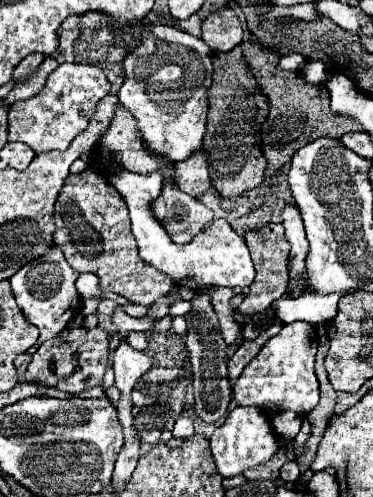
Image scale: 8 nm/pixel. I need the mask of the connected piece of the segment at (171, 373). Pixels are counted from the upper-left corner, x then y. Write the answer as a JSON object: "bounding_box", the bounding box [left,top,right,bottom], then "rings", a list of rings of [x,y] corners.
{"bounding_box":[141,366,191,384],"rings":[[[153,366],[151,372],[147,372],[141,380],[143,382],[155,382],[155,384],[161,384],[161,382],[173,382],[173,380],[179,380],[183,376],[191,374],[187,368],[157,368]]]}

